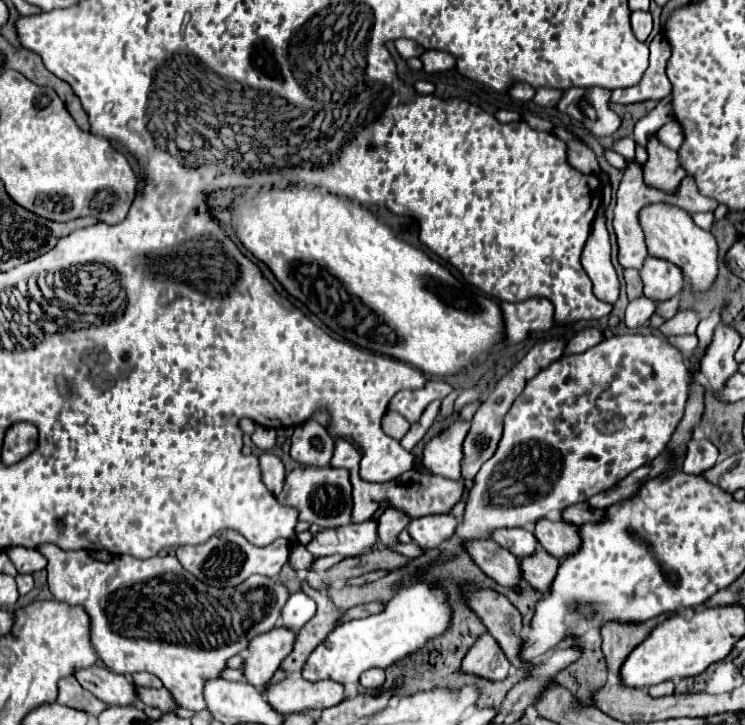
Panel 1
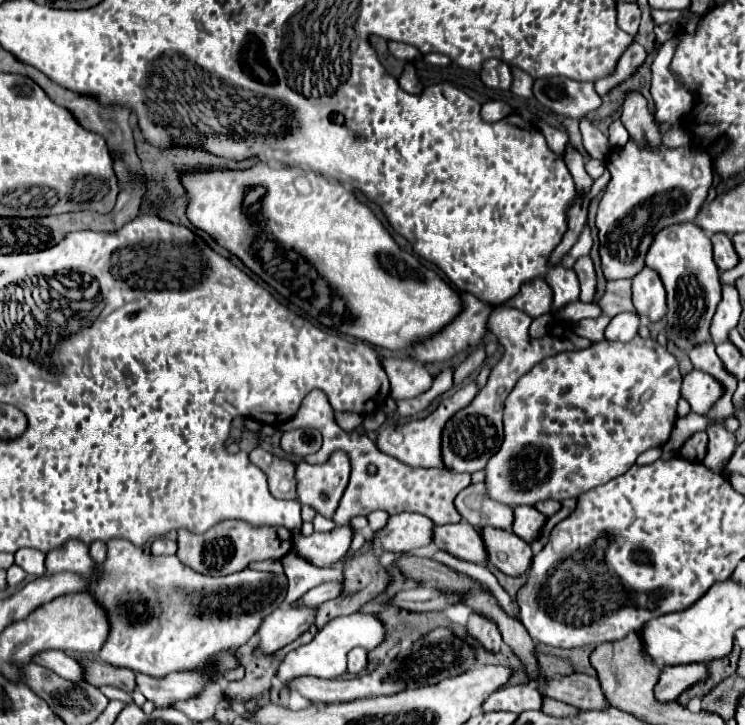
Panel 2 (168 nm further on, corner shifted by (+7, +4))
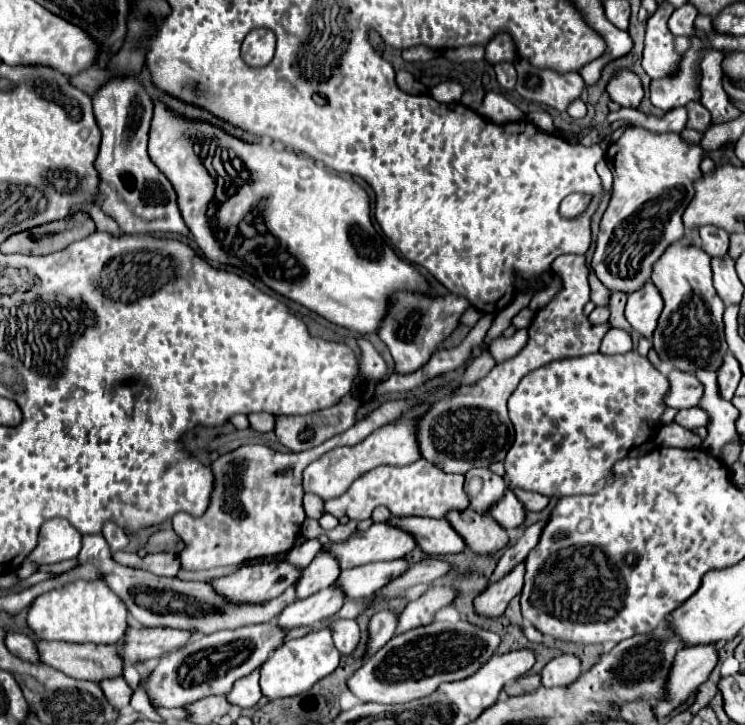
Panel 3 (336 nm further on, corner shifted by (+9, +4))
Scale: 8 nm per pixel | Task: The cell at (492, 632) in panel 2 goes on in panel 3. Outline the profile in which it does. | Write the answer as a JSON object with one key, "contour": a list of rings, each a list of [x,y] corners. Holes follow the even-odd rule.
{"contour":[[[517,565],[509,575],[505,575],[501,581],[485,589],[481,595],[473,599],[475,613],[481,617],[501,617],[507,603],[521,591],[523,587],[523,573],[525,565]]]}

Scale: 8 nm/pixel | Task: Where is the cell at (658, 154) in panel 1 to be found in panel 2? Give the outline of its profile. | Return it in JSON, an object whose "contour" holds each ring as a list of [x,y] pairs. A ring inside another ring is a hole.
{"contour":[[[629,91],[625,95],[621,107],[621,121],[629,131],[631,139],[635,139],[639,145],[649,145],[649,147],[661,145],[659,127],[647,109],[645,97],[639,91]]]}

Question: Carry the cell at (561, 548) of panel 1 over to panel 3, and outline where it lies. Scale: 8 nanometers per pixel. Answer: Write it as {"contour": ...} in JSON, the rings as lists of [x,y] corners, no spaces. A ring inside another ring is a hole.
{"contour":[[[505,491],[503,499],[491,507],[489,515],[497,519],[503,529],[515,529],[525,523],[525,509],[521,507],[521,501],[515,497],[513,491]]]}

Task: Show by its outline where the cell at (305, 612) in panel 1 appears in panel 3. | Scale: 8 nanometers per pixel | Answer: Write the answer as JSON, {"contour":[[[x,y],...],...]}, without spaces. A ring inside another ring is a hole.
{"contour":[[[395,559],[387,563],[369,563],[369,565],[341,571],[337,583],[345,587],[345,599],[371,597],[391,579],[401,575],[405,569],[407,569],[405,559]]]}

